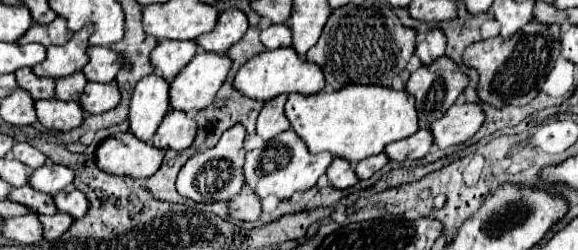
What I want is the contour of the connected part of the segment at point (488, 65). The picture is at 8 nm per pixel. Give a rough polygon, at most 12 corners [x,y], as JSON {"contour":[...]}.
{"contour":[[560,25],[464,49],[480,103],[526,105],[560,57]]}

